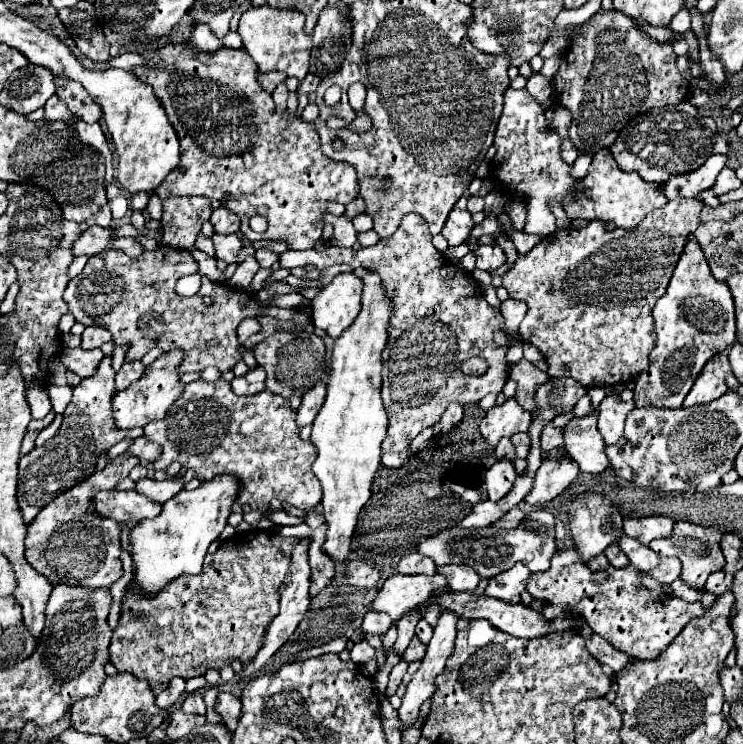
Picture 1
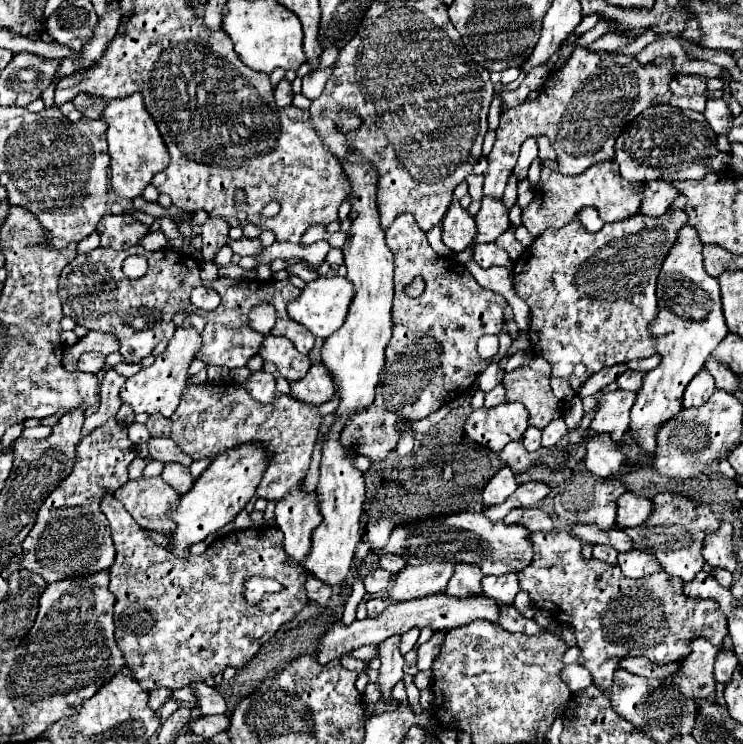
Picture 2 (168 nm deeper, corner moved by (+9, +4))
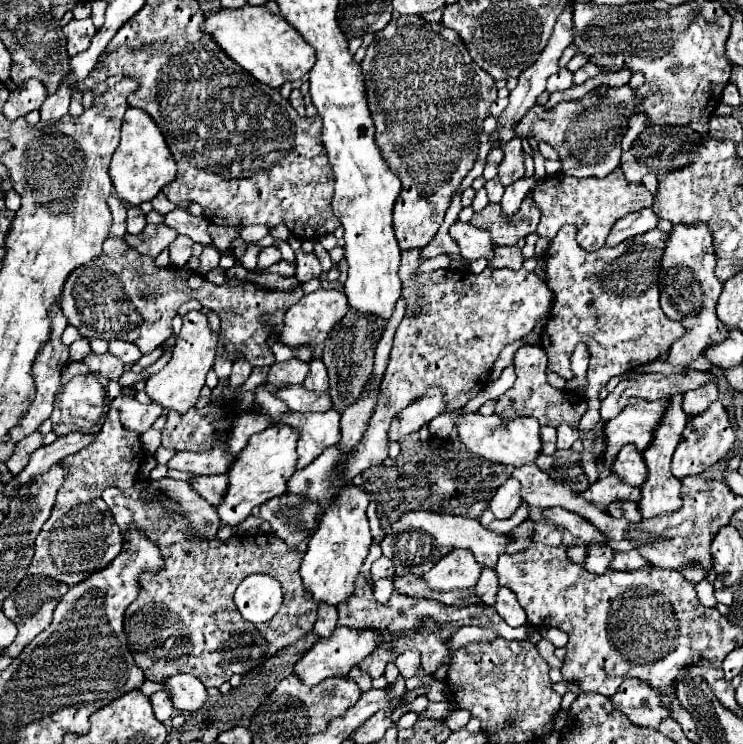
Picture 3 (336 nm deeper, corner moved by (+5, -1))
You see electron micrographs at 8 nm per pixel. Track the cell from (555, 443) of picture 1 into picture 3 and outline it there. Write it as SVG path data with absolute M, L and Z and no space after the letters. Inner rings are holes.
M560 424L560 426L558 426L558 444L556 444L558 450L570 448L576 438L578 438L578 430L570 428L568 424Z

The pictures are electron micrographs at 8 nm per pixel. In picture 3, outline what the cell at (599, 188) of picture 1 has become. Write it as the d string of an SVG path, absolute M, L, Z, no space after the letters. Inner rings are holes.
M620 168L612 174L608 174L606 178L572 180L570 176L562 176L562 174L548 176L542 184L536 186L532 198L542 212L540 224L536 230L540 236L554 238L560 226L572 224L578 228L578 244L590 252L604 244L604 240L616 220L624 218L630 212L650 208L654 204L654 196L642 184L626 182Z

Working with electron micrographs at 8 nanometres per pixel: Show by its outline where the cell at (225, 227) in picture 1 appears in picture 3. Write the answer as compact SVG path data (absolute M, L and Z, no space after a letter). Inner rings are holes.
M208 244L208 246L204 246L204 250L202 250L202 254L200 254L200 274L208 274L212 268L216 268L218 266L218 262L220 262L220 252L218 252L218 248L216 246L212 246L212 244Z

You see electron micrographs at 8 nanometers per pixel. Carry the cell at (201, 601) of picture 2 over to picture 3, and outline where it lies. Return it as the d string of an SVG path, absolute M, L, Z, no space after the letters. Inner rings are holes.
M140 480L128 490L112 486L102 492L102 500L122 528L122 536L130 526L144 528L146 538L158 544L164 556L164 566L158 572L142 572L138 576L140 594L124 614L128 648L146 680L164 684L170 676L186 672L200 678L206 688L220 688L232 674L250 672L260 666L262 660L296 642L314 626L318 604L312 600L312 592L304 588L298 574L306 544L290 550L288 544L274 534L244 534L226 542L190 540L186 534L188 522L182 518L174 522L168 520L160 504L140 498L142 488L144 482ZM250 574L268 574L282 584L284 602L280 612L266 624L244 620L232 600L236 586Z

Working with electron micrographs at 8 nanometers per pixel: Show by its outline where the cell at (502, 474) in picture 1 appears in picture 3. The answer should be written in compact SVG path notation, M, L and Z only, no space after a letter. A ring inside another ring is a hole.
M508 478L494 494L490 500L490 510L496 518L508 518L512 512L520 506L522 496L520 496L520 482L516 478Z

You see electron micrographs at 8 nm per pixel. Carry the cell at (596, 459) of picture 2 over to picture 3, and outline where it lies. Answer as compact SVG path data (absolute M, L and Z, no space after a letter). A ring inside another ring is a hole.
M626 444L618 452L616 460L610 466L610 472L616 474L620 478L620 482L624 482L624 484L640 486L644 482L644 476L646 476L644 460L642 460L642 456L634 444Z

